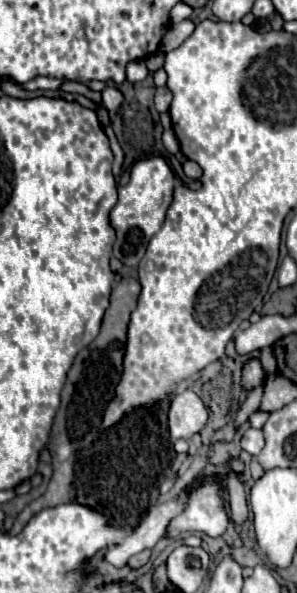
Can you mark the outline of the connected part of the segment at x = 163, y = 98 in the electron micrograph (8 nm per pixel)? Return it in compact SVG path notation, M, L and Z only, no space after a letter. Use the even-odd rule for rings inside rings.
M166 86L156 88L156 98L154 98L154 102L156 102L156 110L158 110L158 112L168 110L168 106L170 106L170 102L172 102L172 92L170 92Z

